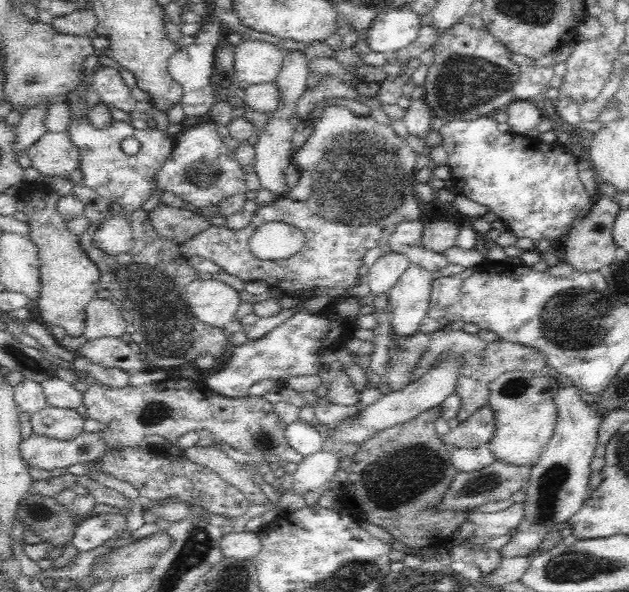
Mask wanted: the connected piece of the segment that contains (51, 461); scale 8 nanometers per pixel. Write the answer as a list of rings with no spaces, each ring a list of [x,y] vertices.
[[[83,432],[68,441],[33,434],[19,443],[23,462],[44,471],[96,461],[107,451],[108,447],[98,432]]]

